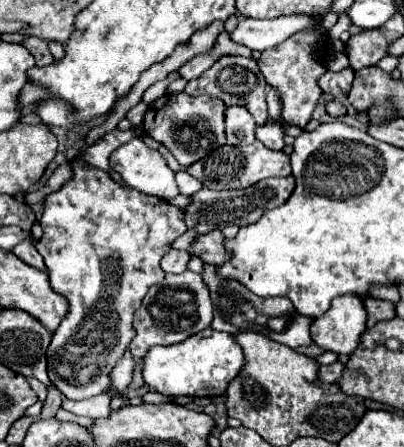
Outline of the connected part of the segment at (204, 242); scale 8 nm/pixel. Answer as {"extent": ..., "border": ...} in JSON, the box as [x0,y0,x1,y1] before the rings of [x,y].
{"extent":[187,231,229,263],"border":[[[211,231],[205,235],[199,235],[193,245],[187,249],[191,257],[201,257],[205,263],[225,263],[229,259],[229,253],[223,247],[223,233],[221,231]]]}

